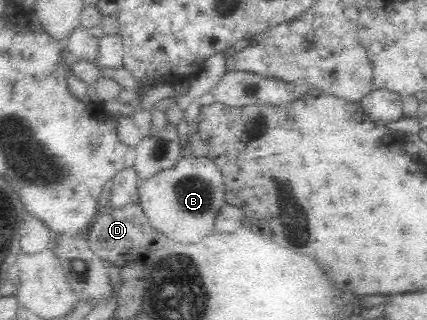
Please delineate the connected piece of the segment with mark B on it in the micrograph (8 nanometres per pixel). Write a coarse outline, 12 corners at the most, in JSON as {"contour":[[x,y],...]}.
{"contour":[[185,155],[138,180],[151,225],[179,241],[213,227],[215,159]]}

